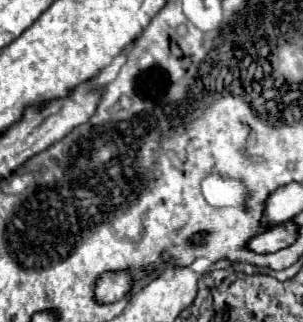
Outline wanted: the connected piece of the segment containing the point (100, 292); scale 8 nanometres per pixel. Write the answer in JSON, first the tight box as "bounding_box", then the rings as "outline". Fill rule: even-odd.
{"bounding_box":[95,272,129,302],"outline":[[[107,272],[97,280],[95,298],[99,302],[119,300],[125,292],[129,292],[129,272]]]}

